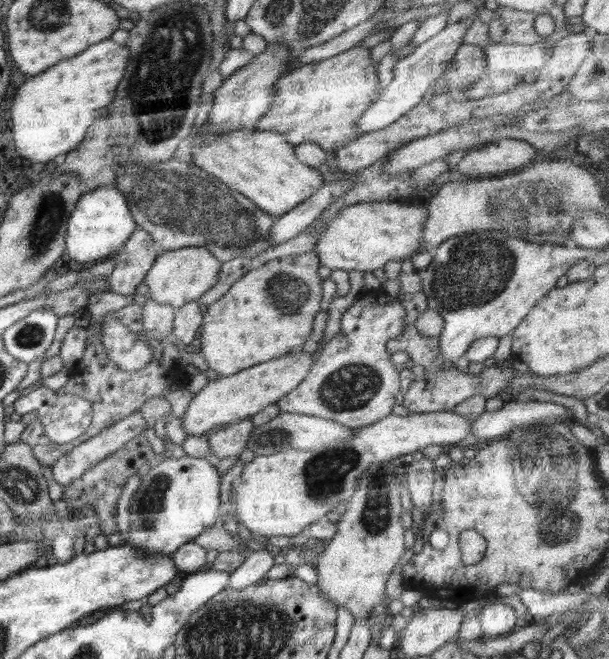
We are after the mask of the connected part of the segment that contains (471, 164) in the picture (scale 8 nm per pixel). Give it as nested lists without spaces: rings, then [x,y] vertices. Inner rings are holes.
[[[499,139],[469,150],[451,171],[464,179],[510,172],[538,160],[536,151],[522,139]]]

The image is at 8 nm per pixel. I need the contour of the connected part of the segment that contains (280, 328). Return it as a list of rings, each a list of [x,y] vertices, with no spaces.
[[[315,252],[290,255],[266,262],[260,268],[252,269],[234,282],[230,290],[206,308],[201,325],[202,352],[209,368],[219,376],[232,376],[248,367],[278,358],[304,346],[313,330],[314,318],[320,312],[323,289],[318,274],[320,260]]]

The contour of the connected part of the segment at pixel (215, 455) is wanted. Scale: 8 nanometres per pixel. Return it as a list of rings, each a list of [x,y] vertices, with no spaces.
[[[244,419],[230,423],[216,433],[208,434],[212,455],[207,457],[206,460],[215,465],[223,458],[228,458],[228,456],[240,456],[240,453],[246,448],[253,427],[250,419]]]

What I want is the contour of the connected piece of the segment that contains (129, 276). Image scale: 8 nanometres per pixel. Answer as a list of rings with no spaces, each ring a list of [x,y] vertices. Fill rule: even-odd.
[[[137,228],[115,253],[116,267],[107,280],[111,292],[123,296],[133,295],[156,259],[157,245],[150,233]]]

